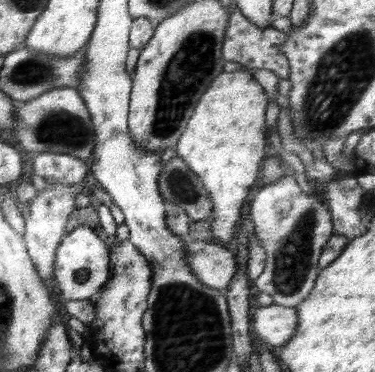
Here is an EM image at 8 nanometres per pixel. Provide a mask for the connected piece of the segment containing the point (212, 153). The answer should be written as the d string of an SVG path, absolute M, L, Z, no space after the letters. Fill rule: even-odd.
M237 71L218 76L203 93L191 129L186 129L176 145L179 156L201 183L213 205L211 231L219 244L229 244L235 235L235 225L241 217L241 207L249 187L255 183L259 165L265 153L265 107L268 98L257 79L249 72Z

